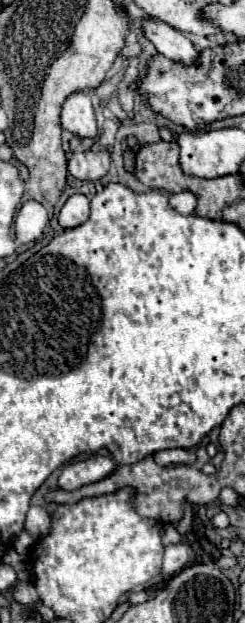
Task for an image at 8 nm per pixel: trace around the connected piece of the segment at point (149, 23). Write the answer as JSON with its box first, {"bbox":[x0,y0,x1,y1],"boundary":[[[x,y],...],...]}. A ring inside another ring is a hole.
{"bbox":[142,16,198,64],"boundary":[[[144,16],[142,18],[142,32],[156,46],[156,50],[160,54],[164,54],[166,58],[180,60],[184,64],[196,64],[198,50],[184,34],[174,30],[170,24],[166,24],[158,18]]]}

